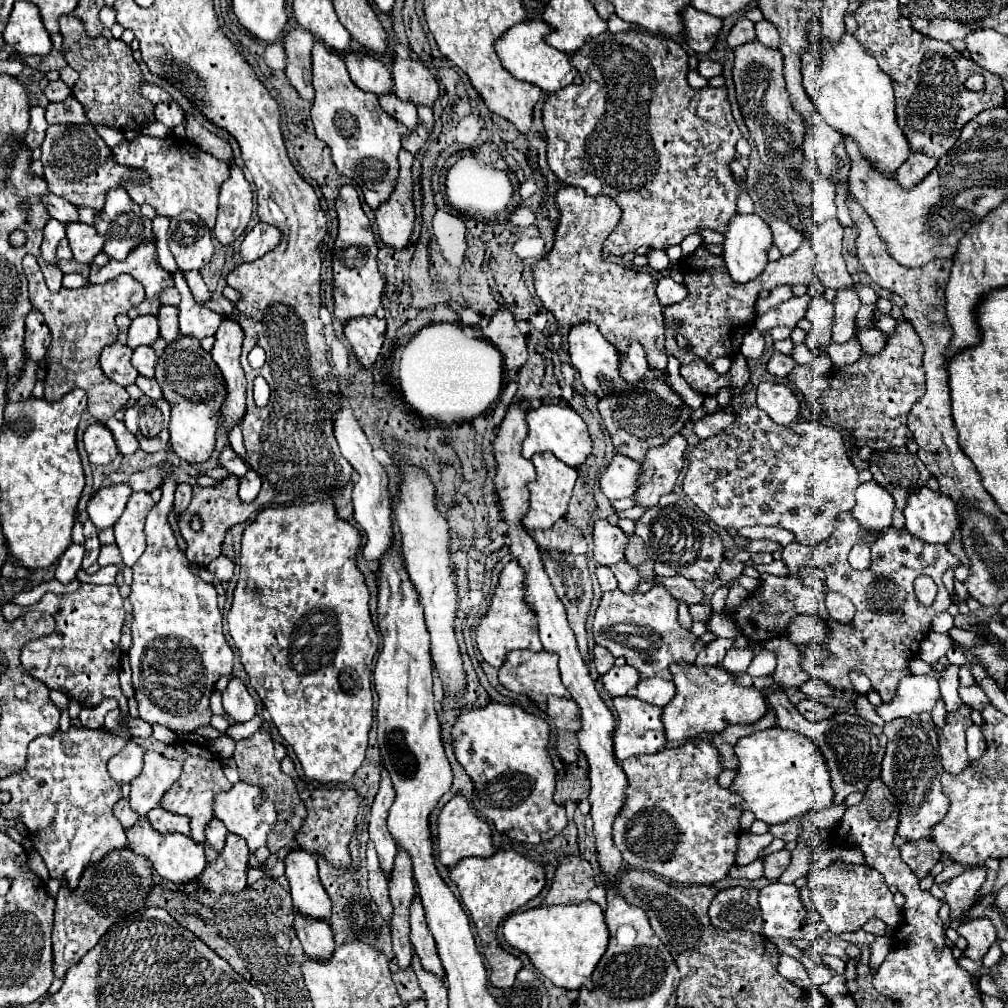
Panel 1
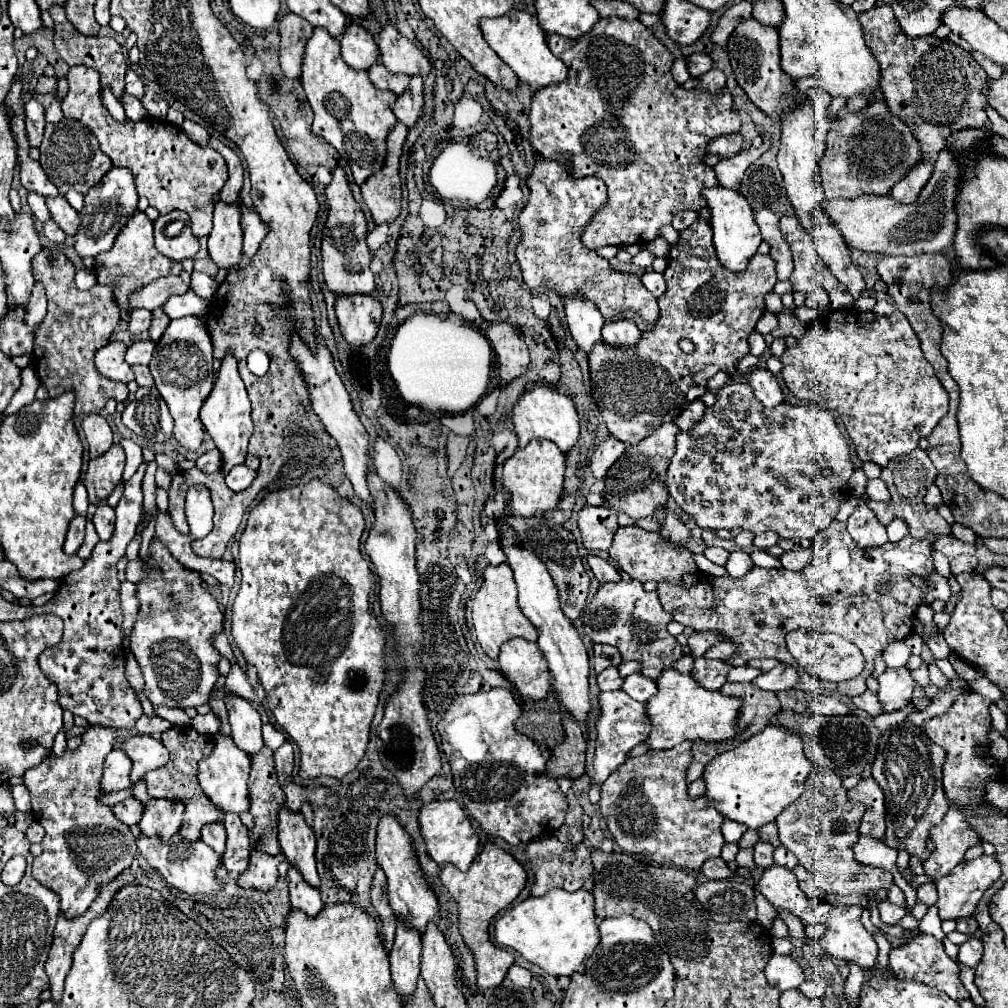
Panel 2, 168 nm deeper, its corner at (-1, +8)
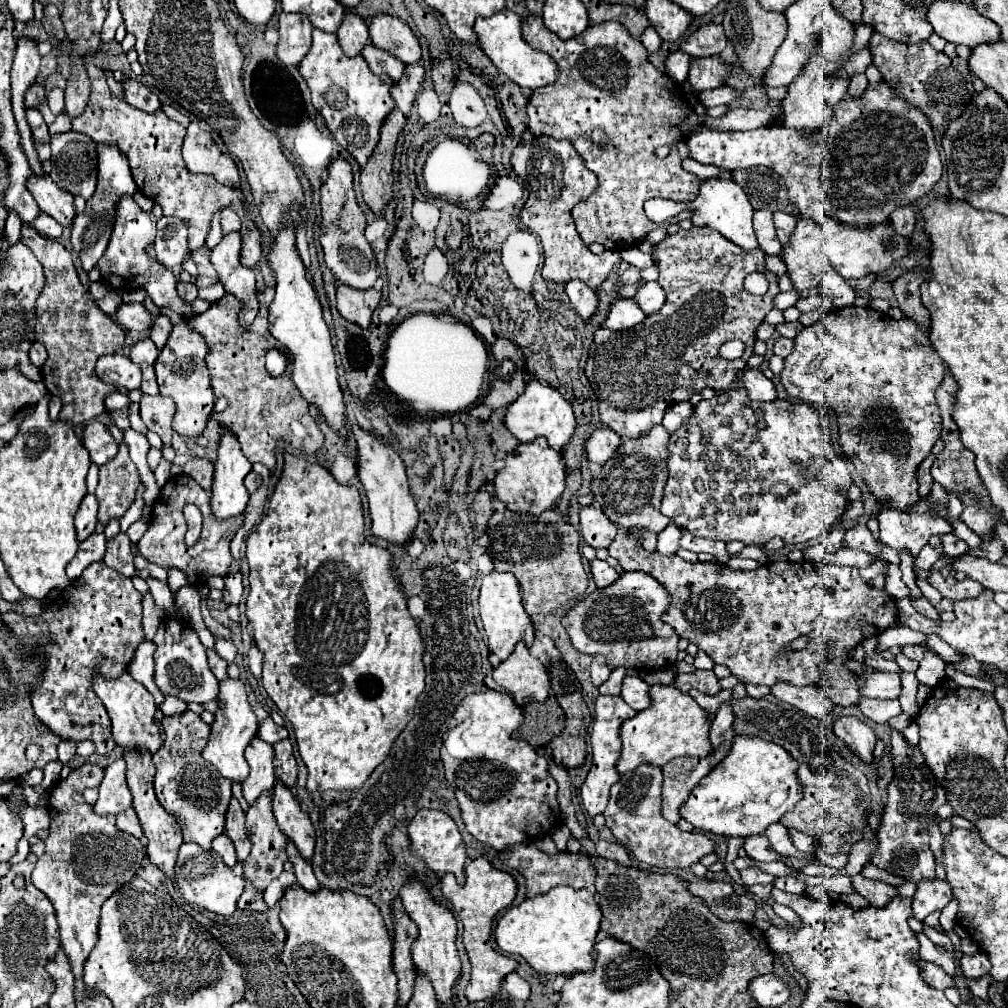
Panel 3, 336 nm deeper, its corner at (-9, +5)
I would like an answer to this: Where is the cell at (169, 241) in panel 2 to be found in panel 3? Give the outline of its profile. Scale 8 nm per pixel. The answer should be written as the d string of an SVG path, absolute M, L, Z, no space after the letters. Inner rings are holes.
M160 218L156 234L156 256L166 268L182 266L190 256L188 228L178 218Z

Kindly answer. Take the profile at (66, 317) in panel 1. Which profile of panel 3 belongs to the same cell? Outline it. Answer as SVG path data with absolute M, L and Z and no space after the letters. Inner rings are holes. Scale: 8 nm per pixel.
M22 228L20 242L34 252L46 274L46 286L38 298L38 314L34 326L36 342L40 342L48 352L48 358L42 366L42 382L50 394L58 394L62 398L60 420L70 420L72 424L96 420L106 412L104 400L108 394L128 394L128 390L118 390L118 386L102 382L96 374L96 360L104 354L118 352L126 334L122 326L118 326L98 308L96 298L80 282L70 252L60 242L50 240L32 228Z

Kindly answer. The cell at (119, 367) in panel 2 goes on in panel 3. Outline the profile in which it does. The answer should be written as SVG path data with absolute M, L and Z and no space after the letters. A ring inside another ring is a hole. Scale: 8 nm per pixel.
M110 354L102 356L96 362L96 374L110 384L122 386L122 388L140 388L140 366L130 362L126 354Z

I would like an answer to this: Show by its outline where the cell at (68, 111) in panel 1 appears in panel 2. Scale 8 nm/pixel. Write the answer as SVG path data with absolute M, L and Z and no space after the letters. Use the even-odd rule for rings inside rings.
M52 101L48 107L46 107L46 123L58 123L62 121L62 109L60 109L60 101Z

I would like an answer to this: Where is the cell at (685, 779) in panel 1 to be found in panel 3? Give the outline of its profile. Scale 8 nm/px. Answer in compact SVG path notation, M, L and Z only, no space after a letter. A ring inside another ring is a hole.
M640 764L638 768L626 772L610 792L608 806L604 810L606 826L612 830L614 838L636 856L636 860L660 868L660 870L680 870L690 868L704 856L716 850L716 842L704 832L682 832L676 824L662 818L662 768Z

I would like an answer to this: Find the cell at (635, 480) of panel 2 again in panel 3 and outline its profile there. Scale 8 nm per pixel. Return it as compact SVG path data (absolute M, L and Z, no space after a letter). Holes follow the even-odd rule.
M662 424L654 426L646 436L636 440L624 440L614 458L610 458L602 472L592 480L592 496L594 506L602 508L604 514L618 526L642 526L650 532L660 532L670 518L660 512L662 490L666 484L666 442L670 440L670 432L662 428Z

